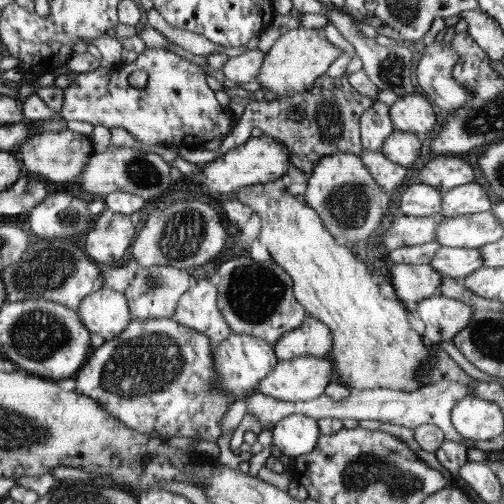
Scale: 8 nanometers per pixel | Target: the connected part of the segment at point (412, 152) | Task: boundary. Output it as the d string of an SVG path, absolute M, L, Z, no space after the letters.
M394 130L384 141L381 151L390 161L406 167L418 158L421 146L422 142L418 136Z

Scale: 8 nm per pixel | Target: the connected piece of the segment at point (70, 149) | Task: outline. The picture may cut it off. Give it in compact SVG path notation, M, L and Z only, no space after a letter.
M67 129L65 131L54 133L41 133L32 135L26 139L18 148L14 150L18 159L21 160L25 173L34 174L38 178L44 178L48 182L72 182L72 178L76 178L82 173L84 165L91 160L94 150L91 136L87 137L82 134Z

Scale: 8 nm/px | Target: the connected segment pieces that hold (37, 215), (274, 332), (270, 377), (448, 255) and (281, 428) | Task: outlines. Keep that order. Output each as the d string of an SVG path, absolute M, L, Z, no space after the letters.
M70 192L52 193L28 213L31 234L42 238L76 237L76 232L86 232L88 224L90 214L86 201Z
M250 256L234 258L219 270L216 304L232 333L250 334L275 346L284 333L304 322L307 312L294 296L293 280L274 261L255 262Z
M296 356L278 364L259 382L258 392L284 402L318 398L334 378L334 366L326 358Z
M440 247L434 253L430 266L444 277L463 280L474 270L482 268L483 260L478 248Z
M302 414L287 415L273 427L272 434L274 446L290 458L310 454L322 435L318 421Z

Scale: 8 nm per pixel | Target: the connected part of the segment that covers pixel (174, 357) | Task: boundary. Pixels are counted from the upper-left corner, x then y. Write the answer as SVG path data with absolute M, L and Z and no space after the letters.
M173 317L131 321L126 330L112 340L105 341L88 358L87 364L75 378L75 390L96 400L126 426L149 437L184 436L187 441L202 439L217 442L224 434L220 426L221 419L228 414L228 410L232 410L230 404L236 400L232 400L232 394L224 394L216 384L220 374L214 367L212 346L206 334L182 326Z

